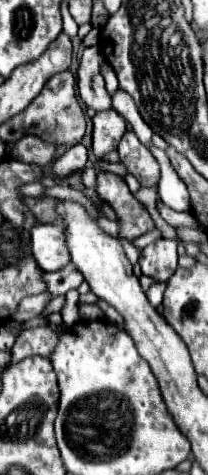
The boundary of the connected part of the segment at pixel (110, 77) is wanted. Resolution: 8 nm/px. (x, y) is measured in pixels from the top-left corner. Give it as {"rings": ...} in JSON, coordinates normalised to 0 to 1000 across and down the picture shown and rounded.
{"rings":[[[500,131],[486,139],[486,154],[500,162],[514,192],[543,200],[558,194],[558,187],[572,183],[553,149],[538,145],[524,133]]]}

